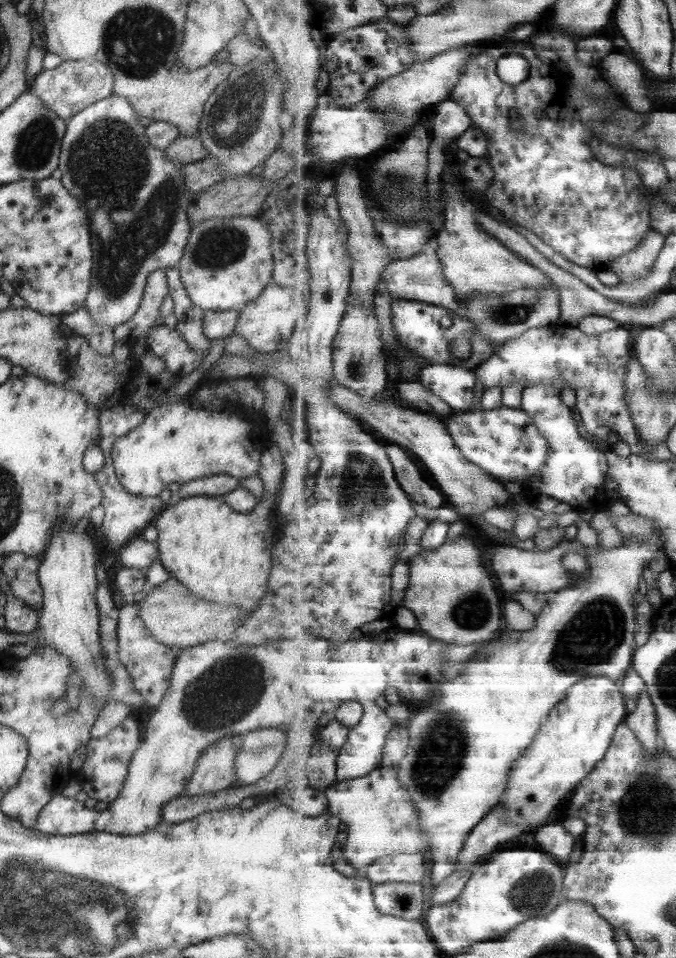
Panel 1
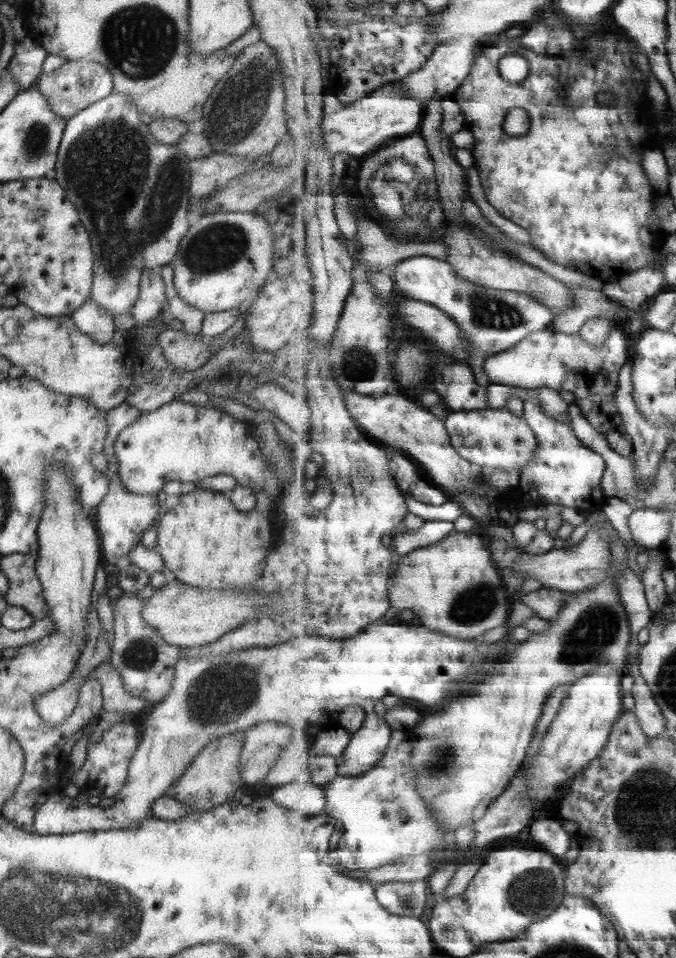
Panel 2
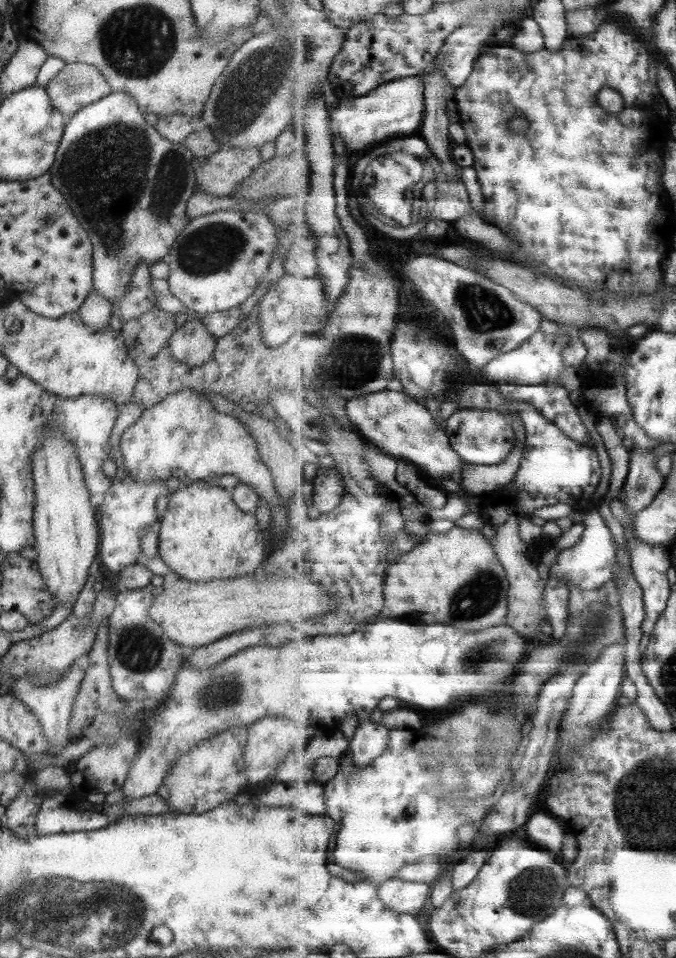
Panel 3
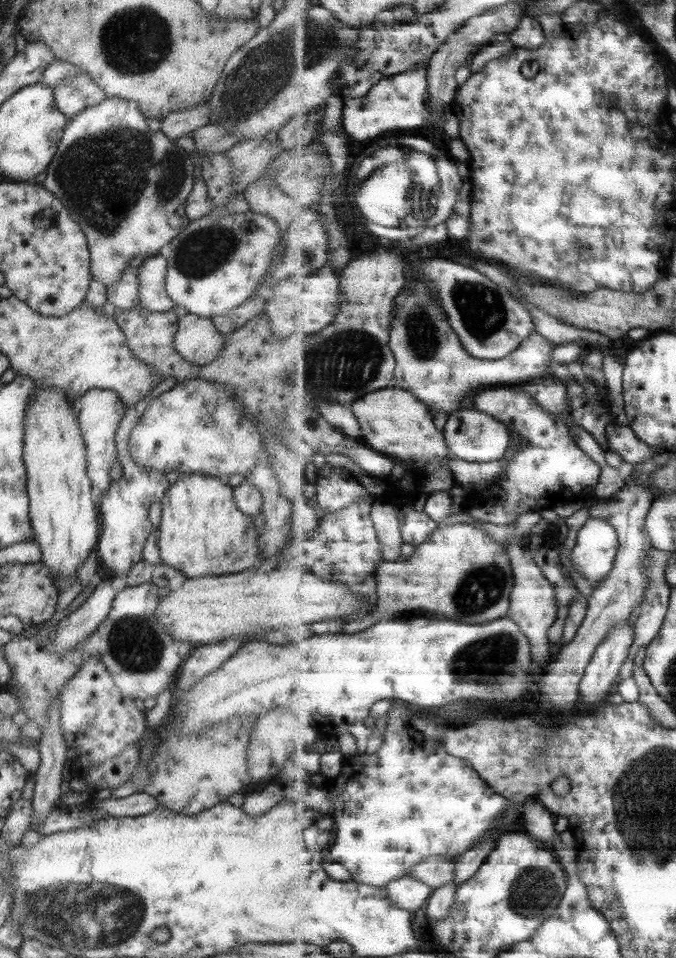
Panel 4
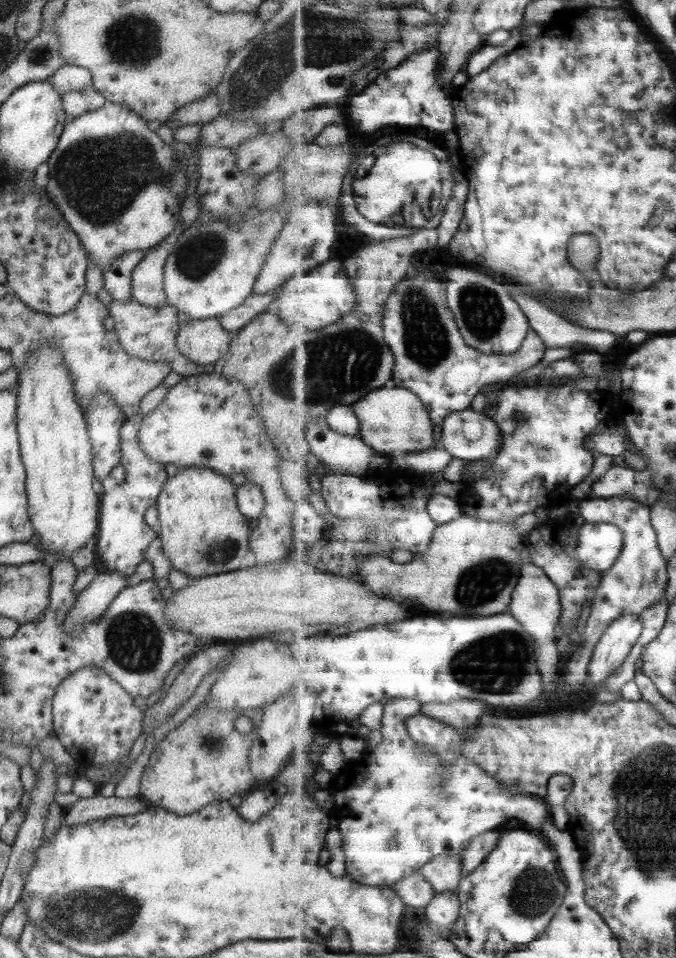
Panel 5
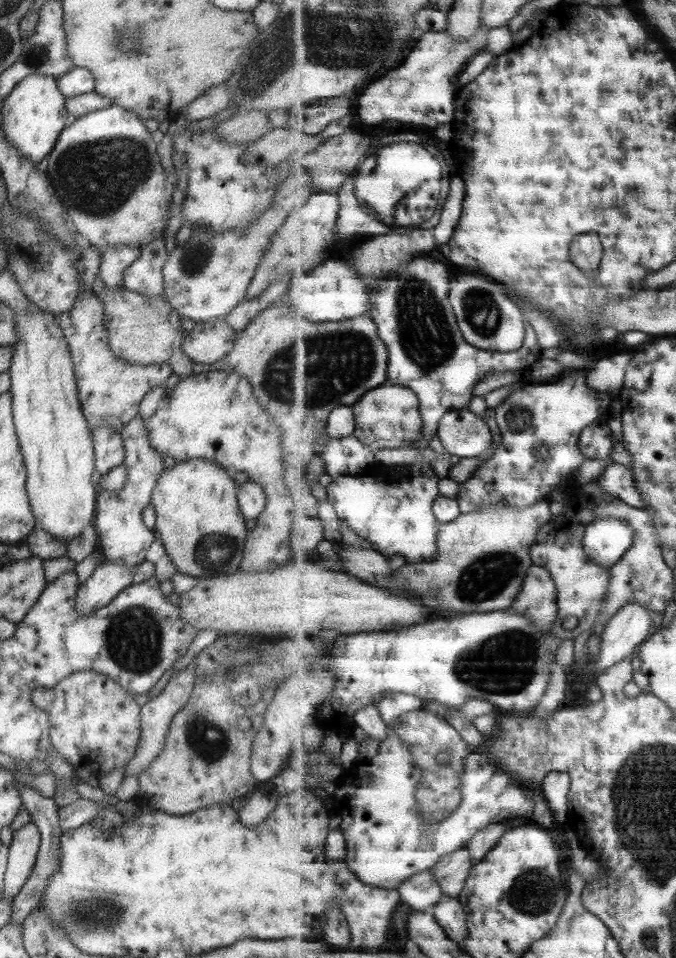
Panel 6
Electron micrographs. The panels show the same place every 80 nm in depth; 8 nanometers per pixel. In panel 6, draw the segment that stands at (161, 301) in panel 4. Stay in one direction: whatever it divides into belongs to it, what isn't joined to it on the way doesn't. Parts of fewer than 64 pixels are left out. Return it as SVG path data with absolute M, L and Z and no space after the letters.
M155 236L139 247L139 256L123 270L122 285L127 290L163 299L162 269L168 256L163 237Z

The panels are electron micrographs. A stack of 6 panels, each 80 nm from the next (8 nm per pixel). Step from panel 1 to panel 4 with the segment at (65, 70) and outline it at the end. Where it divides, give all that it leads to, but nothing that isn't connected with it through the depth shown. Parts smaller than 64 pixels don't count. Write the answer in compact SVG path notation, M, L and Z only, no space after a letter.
M82 68L76 74L62 80L52 91L57 110L68 118L88 106L99 104L99 101L106 98L105 93L91 82L90 76Z

